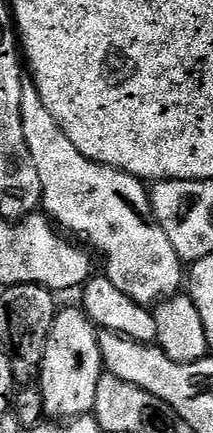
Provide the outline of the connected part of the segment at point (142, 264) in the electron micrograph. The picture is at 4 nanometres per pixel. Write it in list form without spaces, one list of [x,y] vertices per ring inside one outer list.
[[[29,79],[23,83],[23,136],[27,139],[27,151],[31,153],[31,159],[39,171],[41,204],[54,226],[66,234],[74,233],[78,242],[88,246],[94,254],[97,252],[105,260],[103,276],[135,303],[153,307],[157,302],[174,296],[180,290],[177,288],[180,285],[182,288],[183,285],[183,262],[175,247],[171,247],[171,239],[167,239],[163,227],[159,227],[153,220],[151,193],[146,182],[140,177],[132,177],[129,173],[100,165],[98,161],[84,157],[75,147],[75,143],[71,143],[67,135],[63,135],[59,123],[55,123],[51,116],[51,111],[43,107],[43,99],[39,99],[39,91]]]

